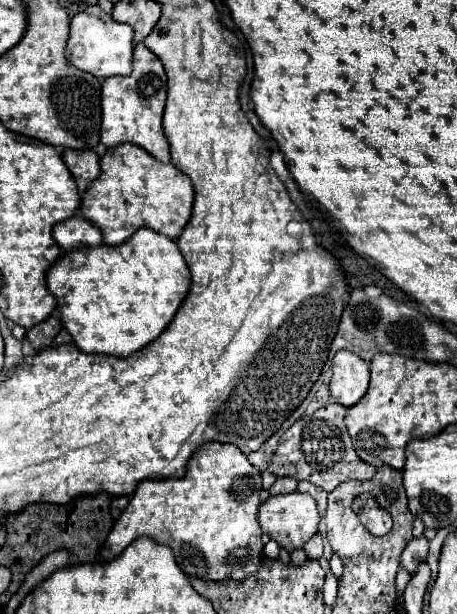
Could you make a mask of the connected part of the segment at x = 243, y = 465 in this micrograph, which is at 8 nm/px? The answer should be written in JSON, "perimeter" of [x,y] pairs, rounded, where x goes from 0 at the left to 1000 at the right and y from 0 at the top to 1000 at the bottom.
{"perimeter":[[[477,720],[446,723],[420,743],[403,779],[315,782],[302,788],[298,801],[284,811],[284,821],[276,824],[276,834],[254,847],[241,873],[232,876],[219,896],[219,909],[228,915],[241,915],[258,909],[276,896],[276,889],[289,886],[298,876],[324,873],[359,889],[372,889],[389,922],[411,938],[429,938],[438,945],[464,945],[464,948],[534,945],[569,922],[573,896],[578,896],[573,863],[565,853],[569,798],[573,798],[569,765],[543,752],[543,746],[530,739],[525,730]]]}

